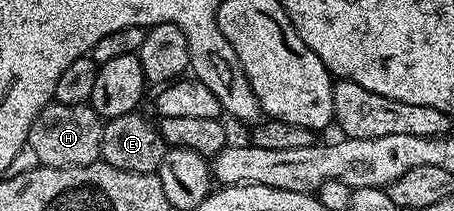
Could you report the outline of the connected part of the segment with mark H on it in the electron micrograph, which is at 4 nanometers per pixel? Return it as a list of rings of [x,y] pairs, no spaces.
[[[60,104],[46,106],[36,116],[30,129],[29,153],[38,157],[43,166],[87,166],[99,161],[103,119],[88,104]]]

